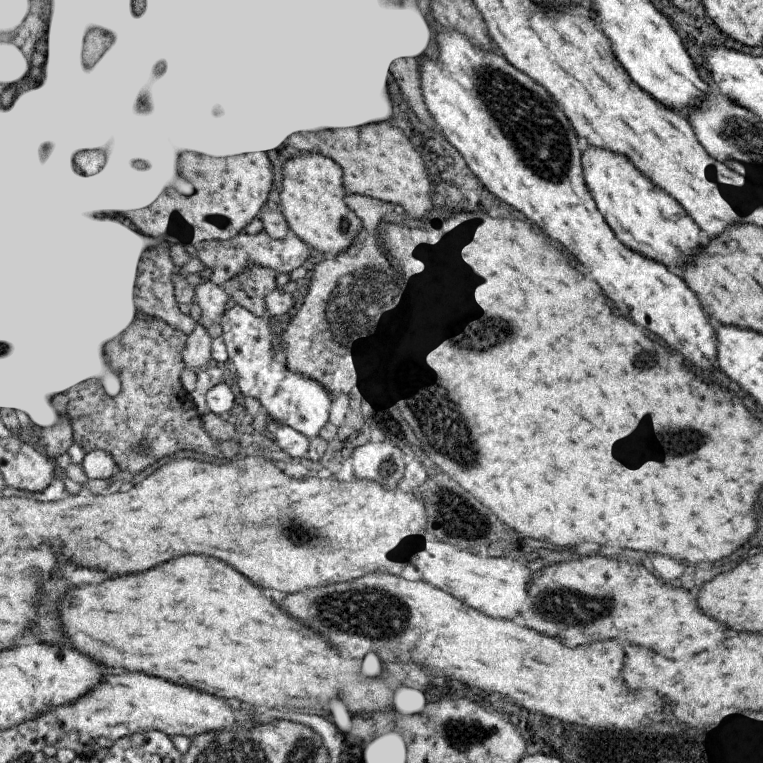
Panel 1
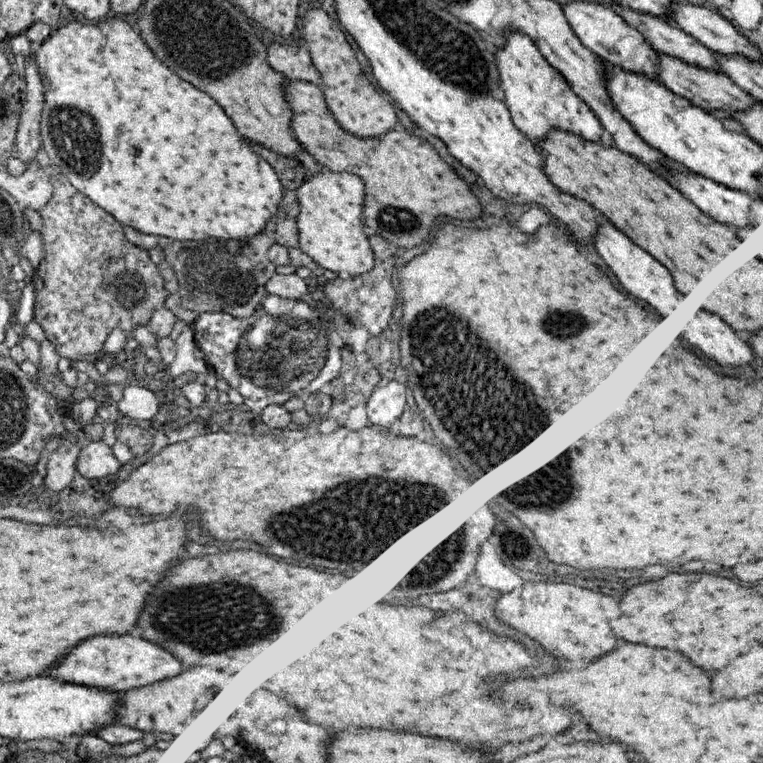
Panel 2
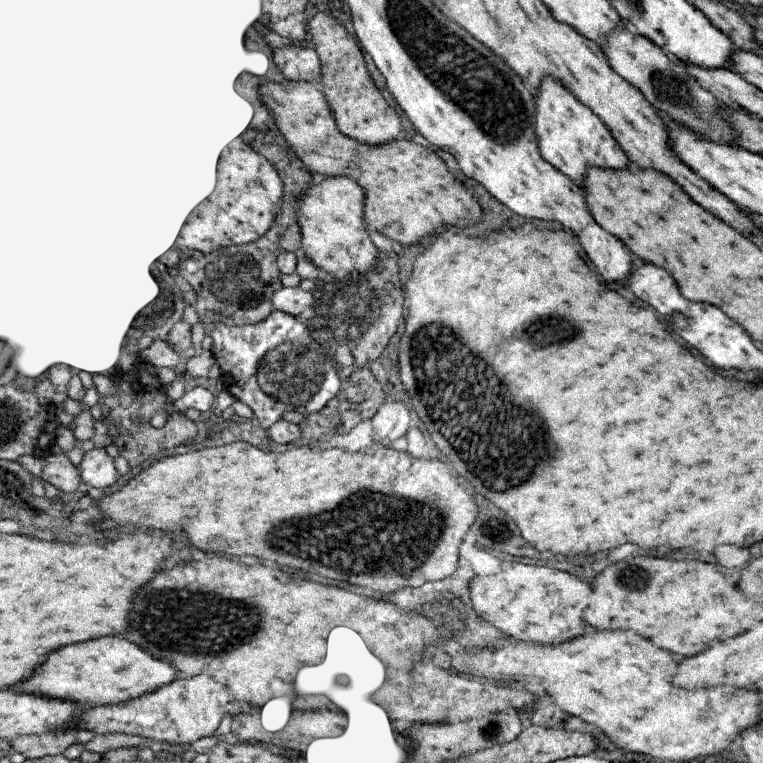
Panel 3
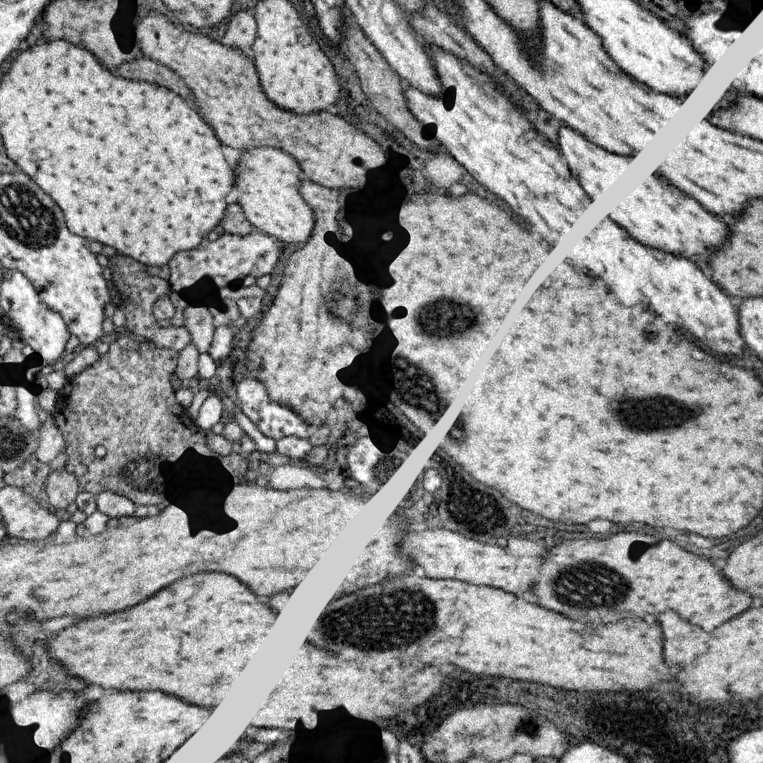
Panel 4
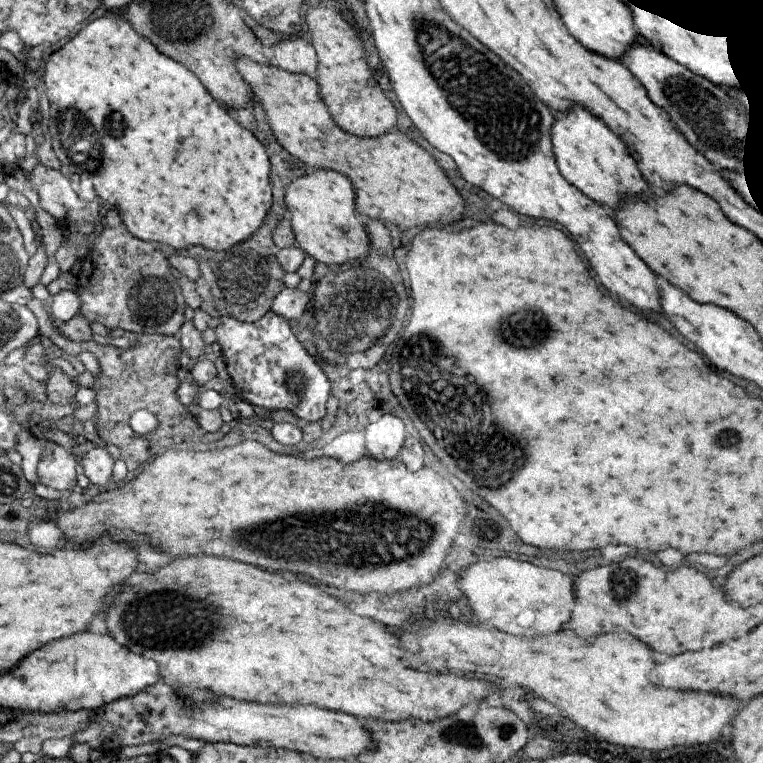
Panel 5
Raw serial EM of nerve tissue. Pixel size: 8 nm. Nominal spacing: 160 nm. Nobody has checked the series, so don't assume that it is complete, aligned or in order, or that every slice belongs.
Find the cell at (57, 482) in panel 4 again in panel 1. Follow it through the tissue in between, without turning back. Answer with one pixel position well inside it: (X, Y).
(55, 434)

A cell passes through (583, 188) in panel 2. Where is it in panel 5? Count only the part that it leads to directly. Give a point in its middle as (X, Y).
(684, 238)

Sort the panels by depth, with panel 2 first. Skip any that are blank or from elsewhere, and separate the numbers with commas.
2, 3, 5, 1, 4

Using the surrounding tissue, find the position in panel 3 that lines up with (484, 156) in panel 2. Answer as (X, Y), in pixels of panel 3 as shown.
(497, 171)

